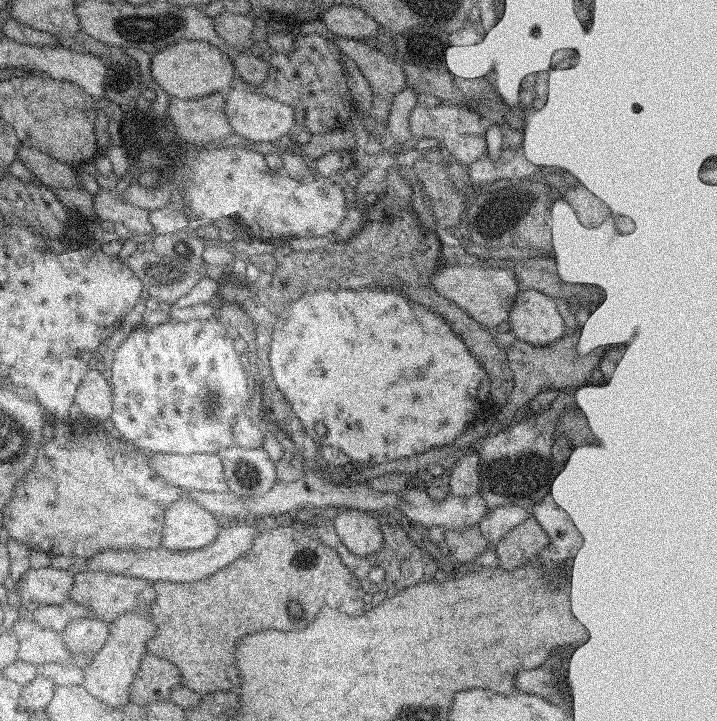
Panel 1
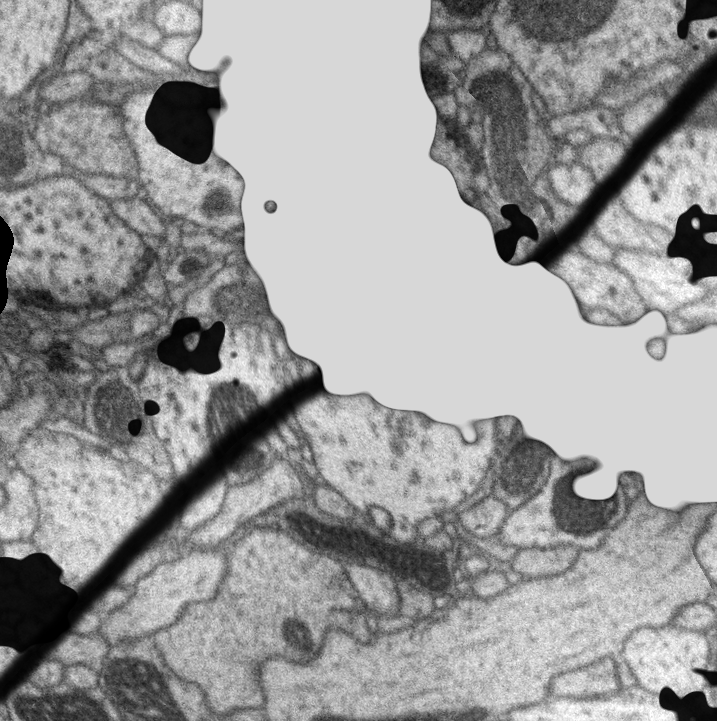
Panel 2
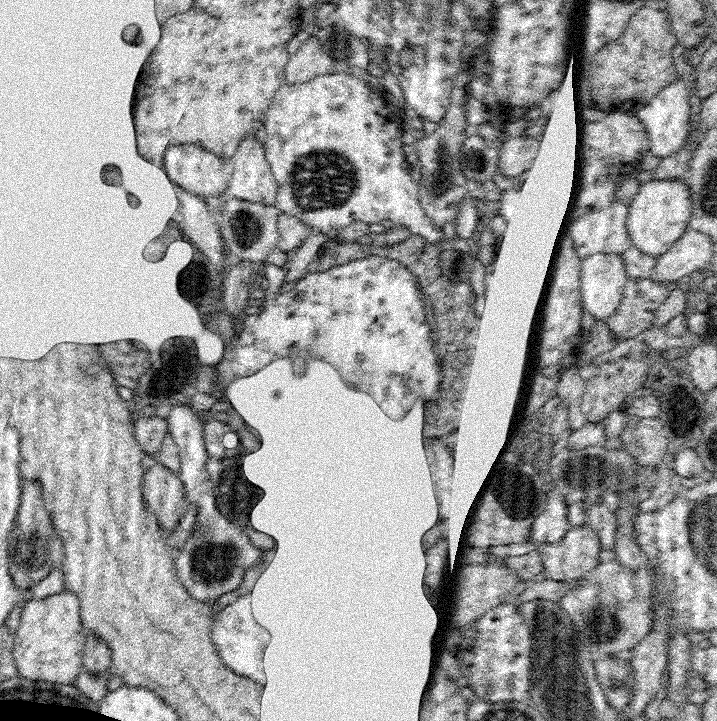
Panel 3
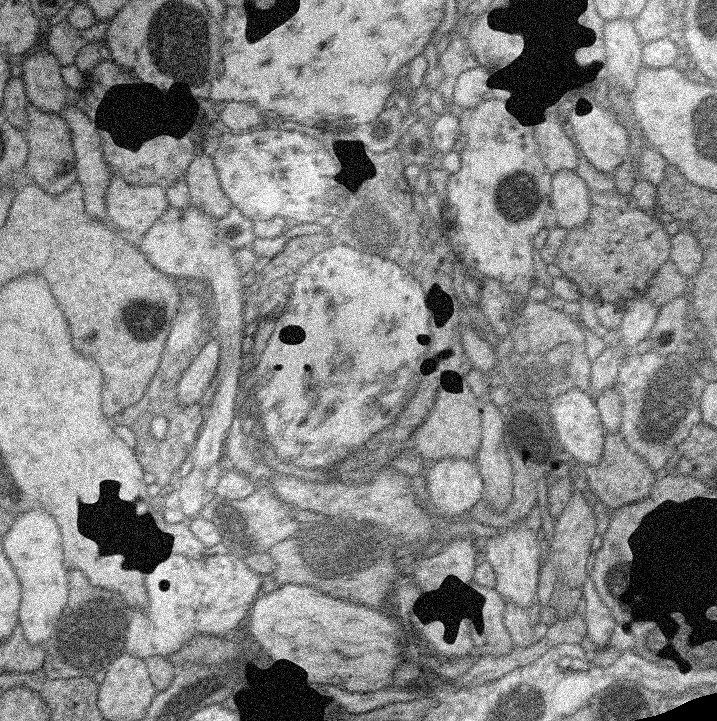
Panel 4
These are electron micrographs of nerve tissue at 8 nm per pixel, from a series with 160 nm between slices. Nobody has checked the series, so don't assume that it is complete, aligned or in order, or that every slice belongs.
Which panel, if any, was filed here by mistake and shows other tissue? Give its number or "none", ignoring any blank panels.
none

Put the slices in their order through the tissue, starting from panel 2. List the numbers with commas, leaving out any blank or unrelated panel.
2, 3, 1, 4

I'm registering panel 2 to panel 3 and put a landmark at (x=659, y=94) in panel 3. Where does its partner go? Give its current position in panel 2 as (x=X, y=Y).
(x=118, y=111)

